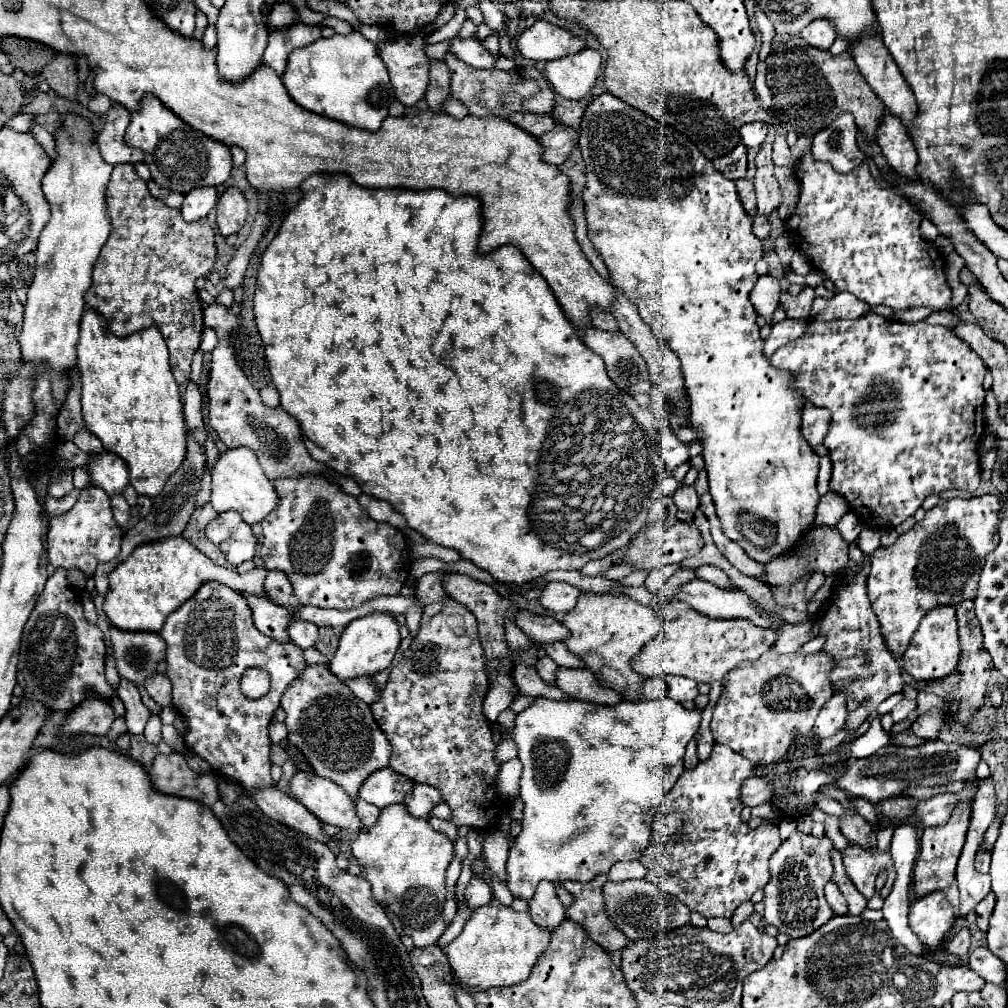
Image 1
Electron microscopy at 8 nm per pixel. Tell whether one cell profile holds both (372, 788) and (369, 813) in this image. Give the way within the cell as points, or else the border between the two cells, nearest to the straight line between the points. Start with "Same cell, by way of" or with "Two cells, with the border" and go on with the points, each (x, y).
Two cells, with the border (358, 799), (363, 799), (365, 800), (365, 802), (370, 802), (371, 804), (374, 804), (375, 806), (377, 806), (377, 808), (380, 809)

